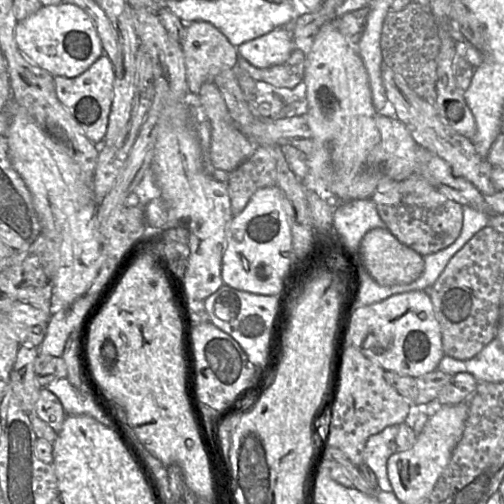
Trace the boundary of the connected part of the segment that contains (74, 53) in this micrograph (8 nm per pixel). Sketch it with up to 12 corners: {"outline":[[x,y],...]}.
{"outline":[[67,2],[18,21],[23,55],[76,77],[104,53],[91,17]]}

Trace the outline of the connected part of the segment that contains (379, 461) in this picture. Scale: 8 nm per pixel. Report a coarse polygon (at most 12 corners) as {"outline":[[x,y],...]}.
{"outline":[[398,426],[370,436],[364,462],[379,489],[393,491],[387,461],[397,452]]}

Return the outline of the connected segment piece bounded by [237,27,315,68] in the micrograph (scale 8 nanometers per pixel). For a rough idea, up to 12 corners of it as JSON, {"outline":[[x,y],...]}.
{"outline":[[285,27],[242,43],[240,58],[257,68],[283,64],[315,37],[294,40]]}

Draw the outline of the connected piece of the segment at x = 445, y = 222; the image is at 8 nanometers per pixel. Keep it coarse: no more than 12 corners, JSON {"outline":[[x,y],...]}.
{"outline":[[421,176],[380,183],[385,227],[422,256],[461,233],[463,206]]}

